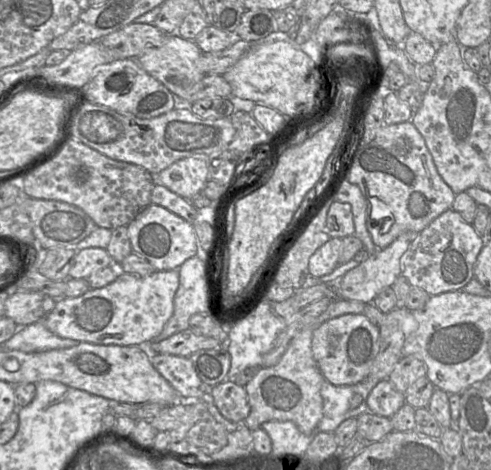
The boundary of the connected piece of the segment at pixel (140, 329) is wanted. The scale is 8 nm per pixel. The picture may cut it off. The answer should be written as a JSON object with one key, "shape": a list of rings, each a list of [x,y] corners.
{"shape":[[[179,270],[155,271],[149,276],[123,273],[112,283],[89,289],[81,296],[56,299],[54,309],[42,320],[61,338],[100,345],[148,345],[162,332],[174,312]]]}

